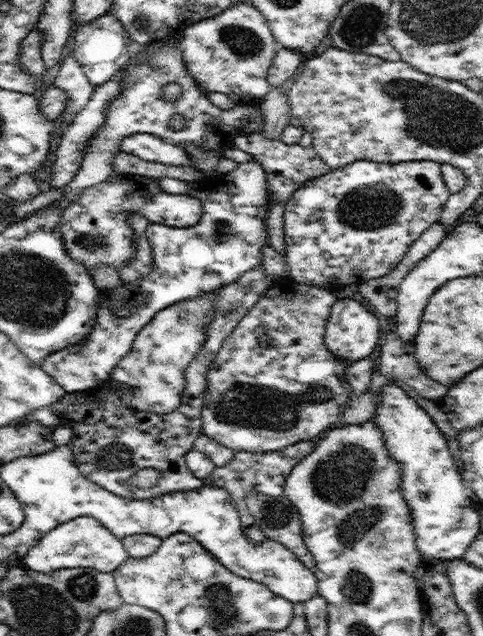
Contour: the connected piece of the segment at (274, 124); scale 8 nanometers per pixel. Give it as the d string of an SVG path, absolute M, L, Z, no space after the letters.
M287 86L273 88L259 104L259 108L265 117L261 134L263 138L280 140L284 128L289 125L291 114L287 90Z

